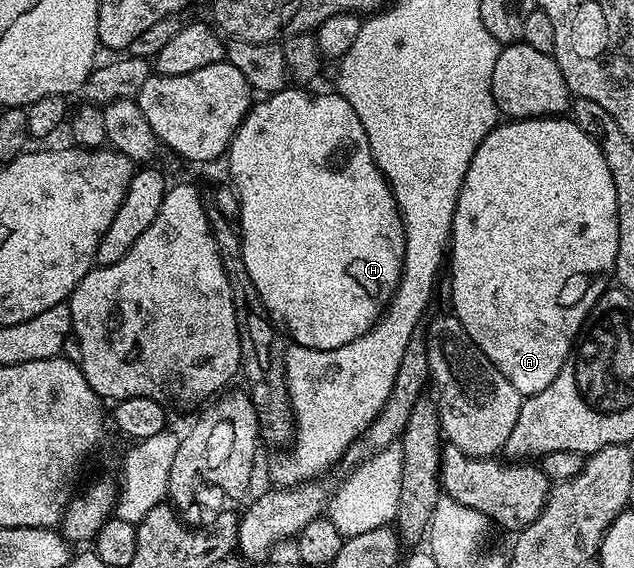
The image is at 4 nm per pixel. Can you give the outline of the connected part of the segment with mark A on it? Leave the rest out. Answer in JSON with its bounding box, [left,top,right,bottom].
[450,116,618,396]

